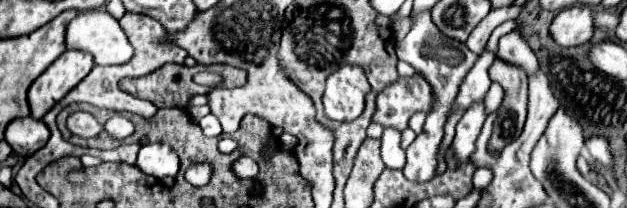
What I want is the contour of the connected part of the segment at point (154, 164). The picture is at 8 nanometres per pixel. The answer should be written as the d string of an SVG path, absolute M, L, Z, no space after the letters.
M155 143L140 147L136 165L146 175L152 175L152 177L162 180L162 177L166 177L166 175L176 177L176 173L180 169L180 160L169 145Z

